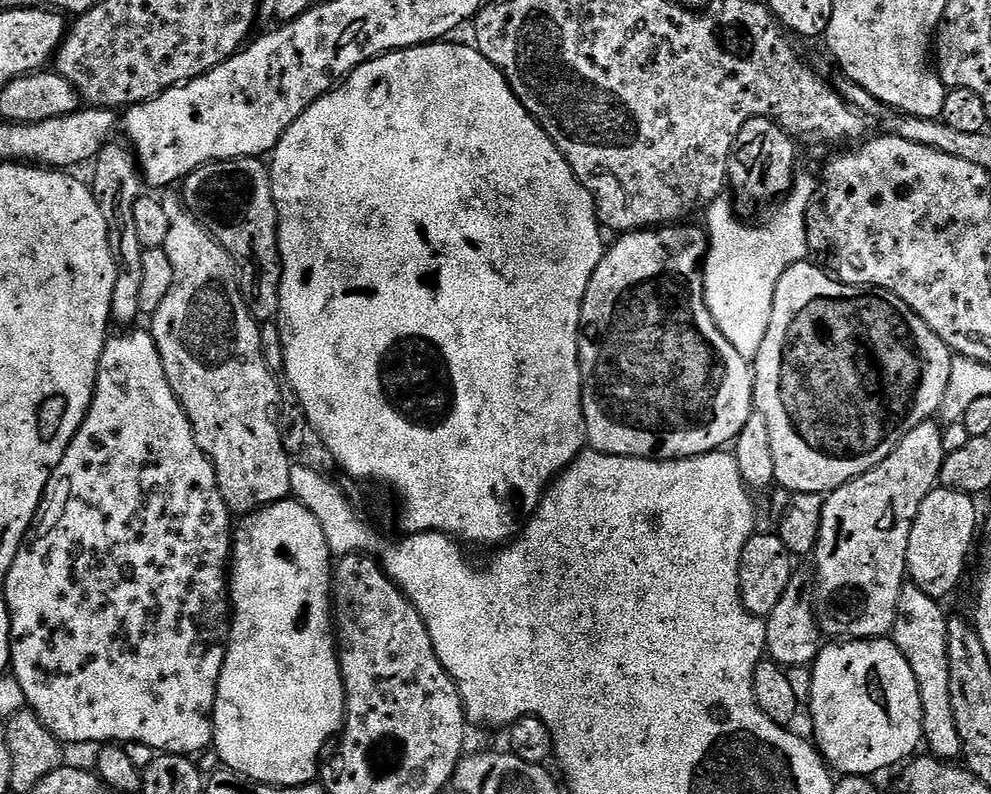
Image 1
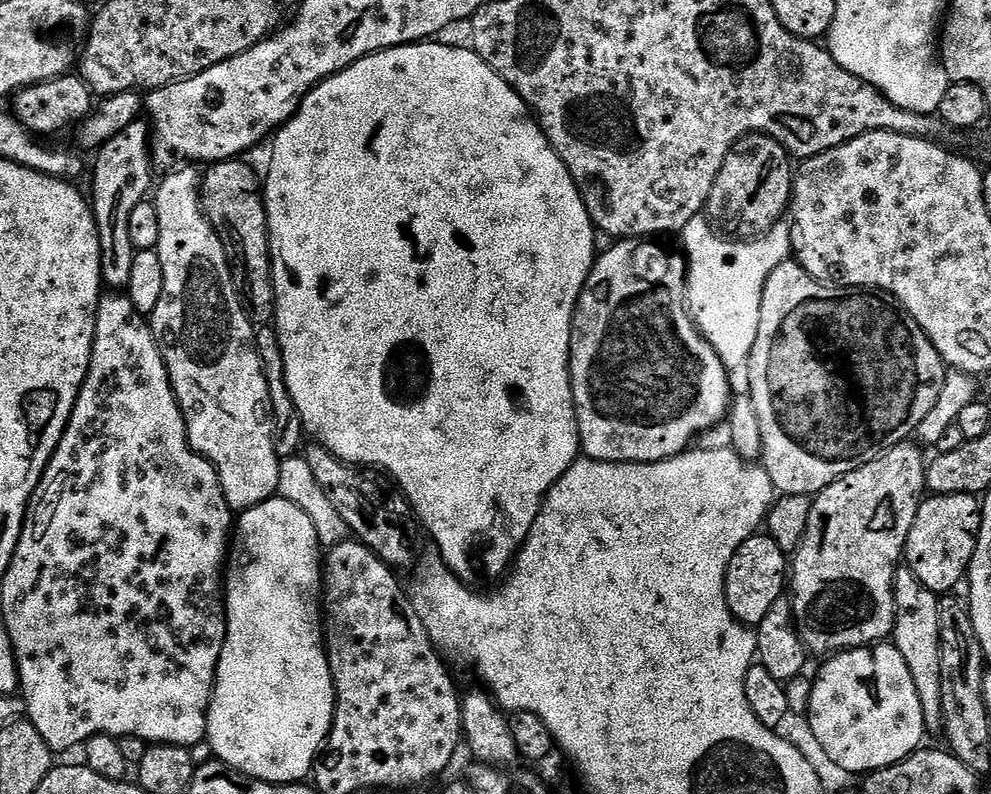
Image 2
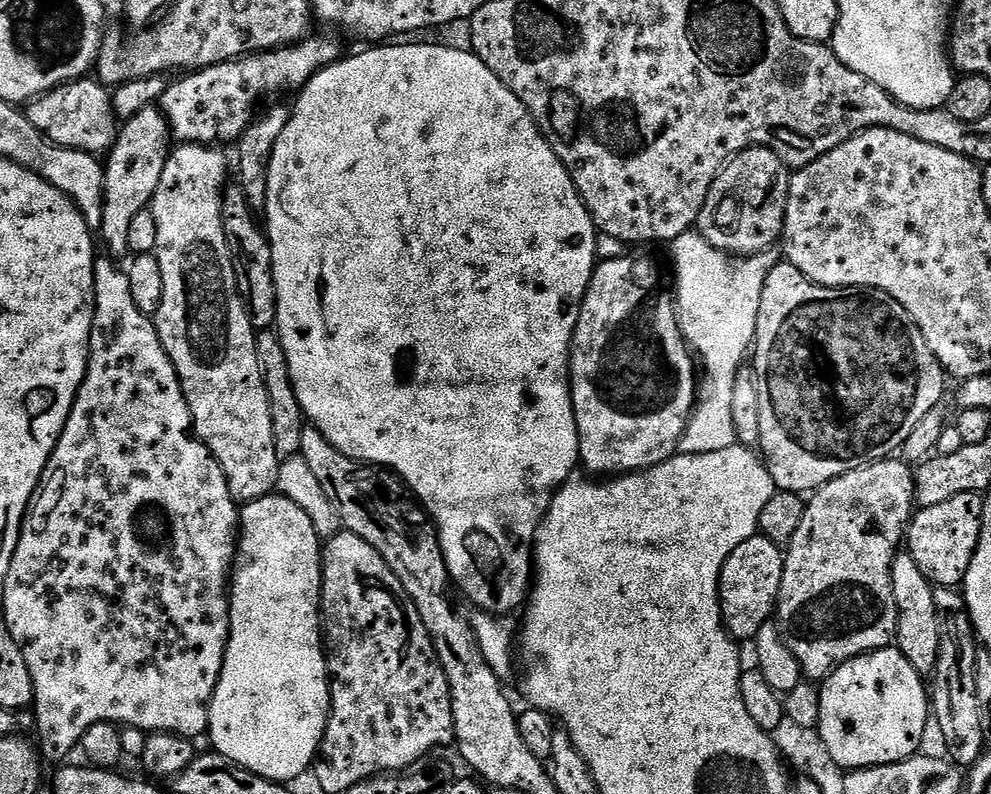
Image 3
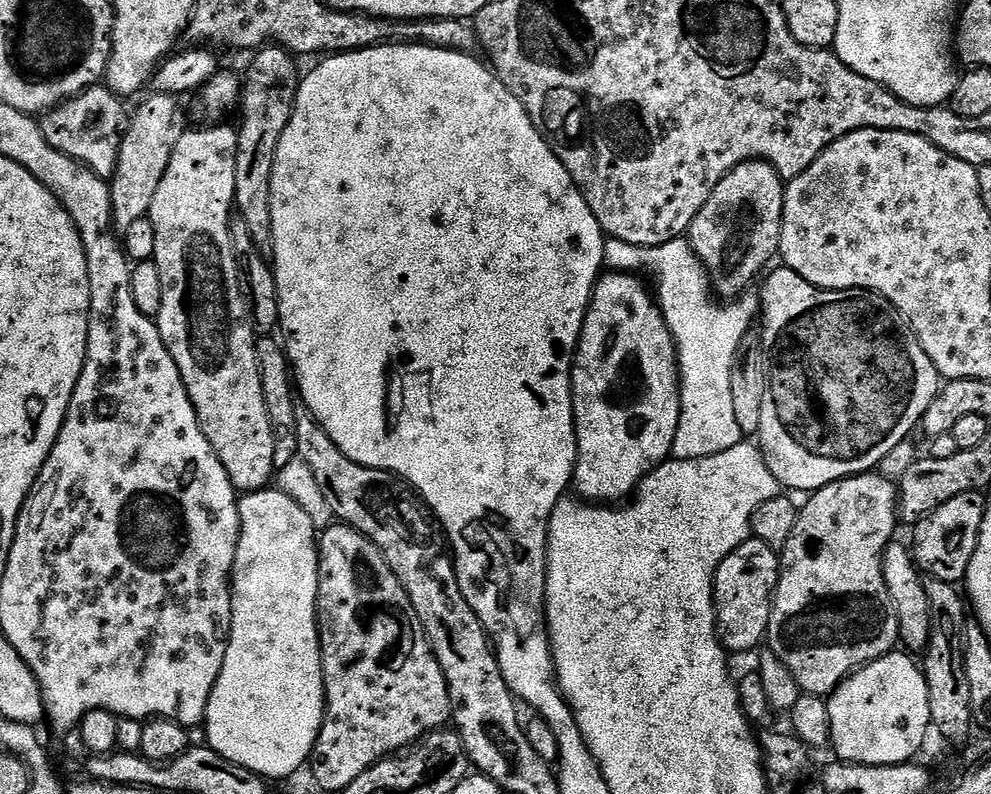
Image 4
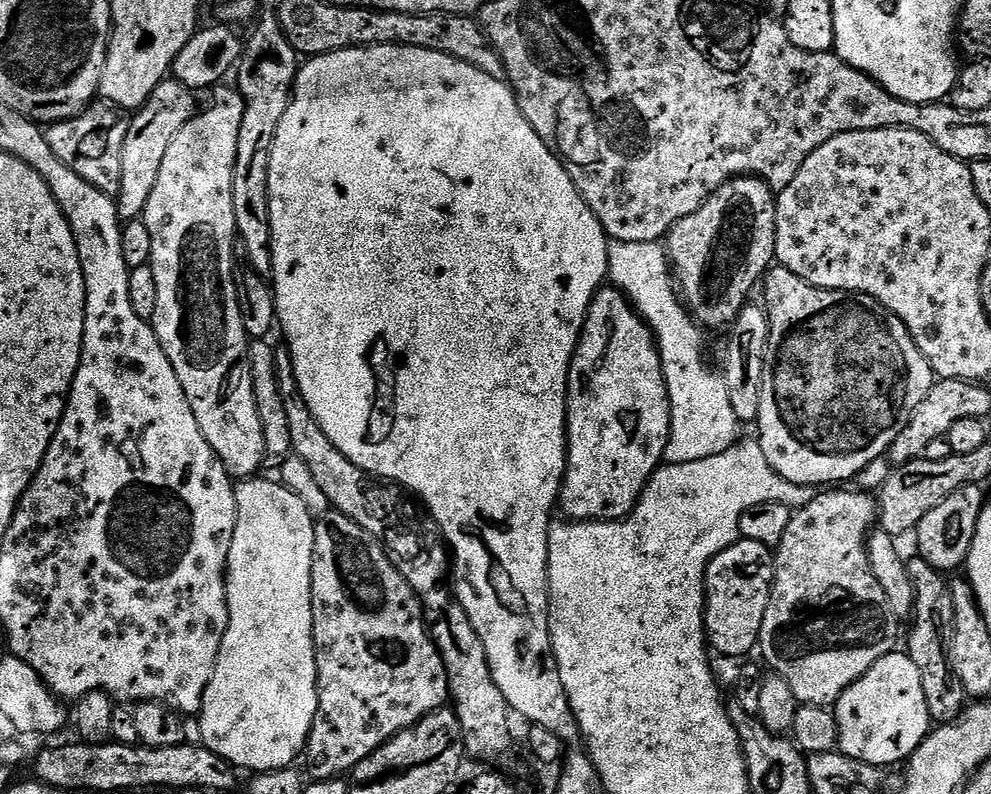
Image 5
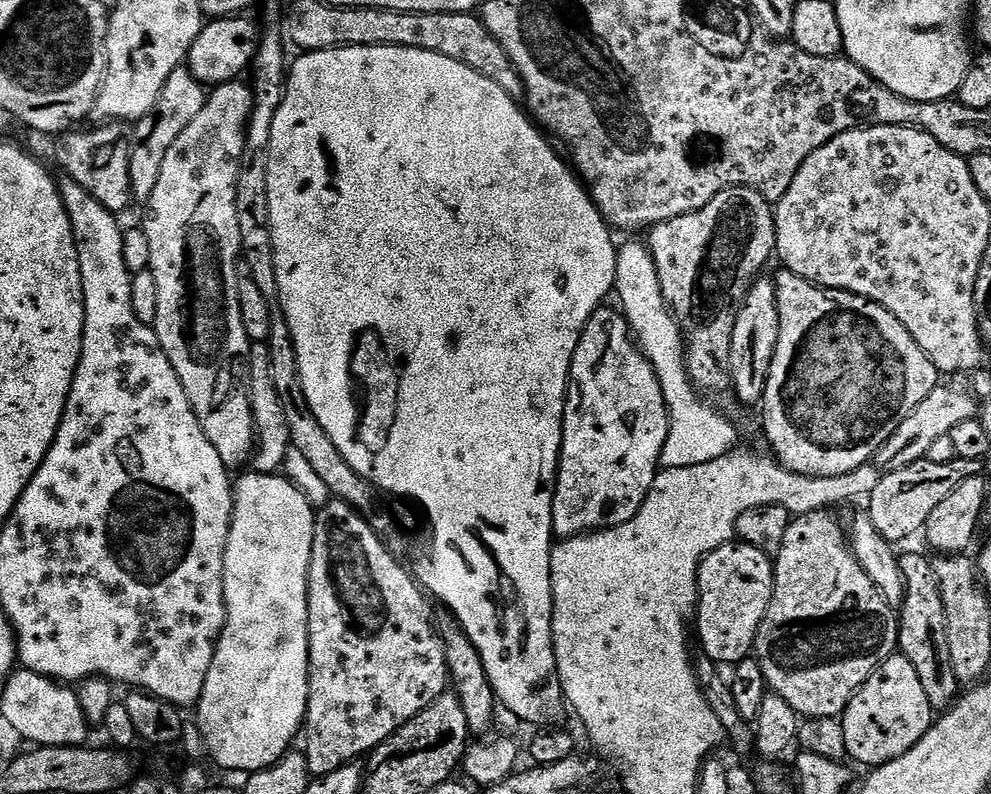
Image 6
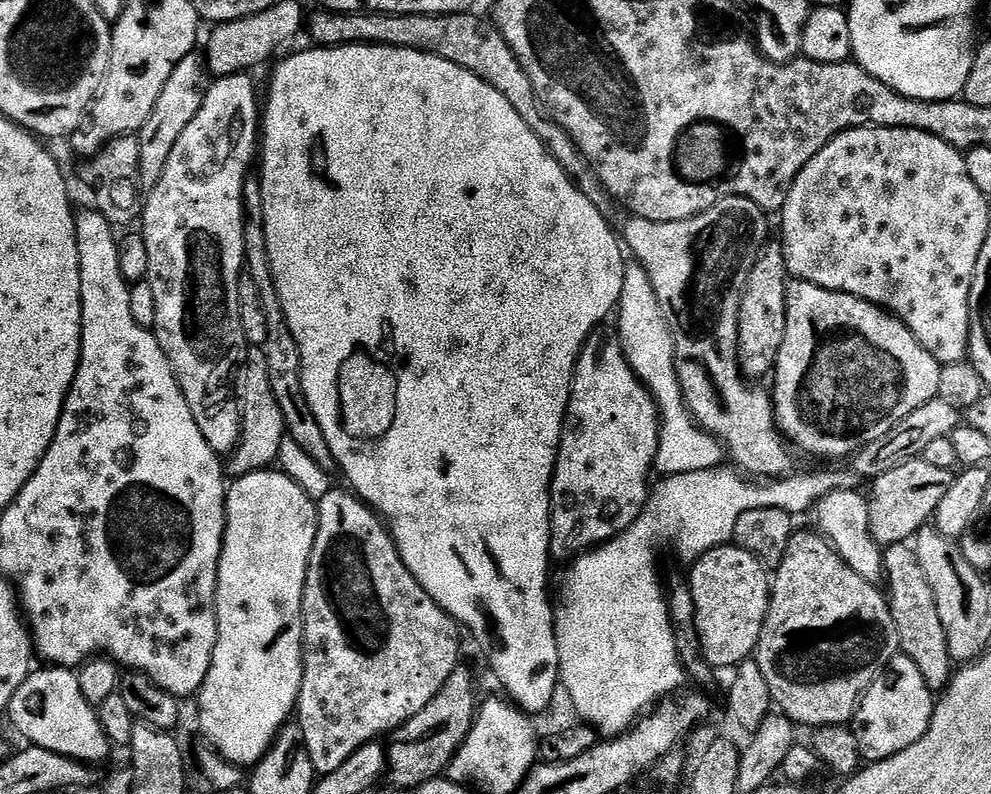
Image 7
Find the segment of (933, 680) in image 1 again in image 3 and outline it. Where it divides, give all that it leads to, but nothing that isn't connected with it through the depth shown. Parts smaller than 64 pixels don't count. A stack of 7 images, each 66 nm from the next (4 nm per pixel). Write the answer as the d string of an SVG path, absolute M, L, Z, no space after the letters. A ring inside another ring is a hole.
M906 550L897 552L892 563L892 585L894 602L898 610L895 647L914 666L921 678L931 677L938 662L938 610L934 610L934 585L918 570L918 562Z

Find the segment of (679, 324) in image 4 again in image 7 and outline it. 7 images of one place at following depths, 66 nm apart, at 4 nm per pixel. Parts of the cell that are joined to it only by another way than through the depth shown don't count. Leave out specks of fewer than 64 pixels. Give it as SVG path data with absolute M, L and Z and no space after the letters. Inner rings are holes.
M635 262L629 263L624 270L622 294L618 305L619 316L618 339L624 357L630 362L634 374L656 400L656 409L660 412L660 449L656 455L655 471L664 476L673 476L721 467L726 460L724 446L693 420L684 405L684 395L676 373L674 338L666 322L660 319L658 298L654 294L654 286L650 286L646 270Z

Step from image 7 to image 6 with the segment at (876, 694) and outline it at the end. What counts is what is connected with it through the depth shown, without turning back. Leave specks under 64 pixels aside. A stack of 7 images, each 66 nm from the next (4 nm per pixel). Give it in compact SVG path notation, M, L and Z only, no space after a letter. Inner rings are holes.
M894 655L854 694L842 717L845 750L860 764L879 766L906 754L928 732L934 713L914 666L905 656Z

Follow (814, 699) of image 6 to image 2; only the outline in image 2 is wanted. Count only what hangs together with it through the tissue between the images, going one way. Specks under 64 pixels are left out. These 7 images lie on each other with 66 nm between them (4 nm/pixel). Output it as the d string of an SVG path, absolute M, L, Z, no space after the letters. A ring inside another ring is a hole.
M916 442L896 444L889 452L884 452L874 462L846 474L841 480L836 480L830 486L826 486L813 499L810 510L810 522L803 525L804 540L794 553L794 559L790 564L790 602L791 619L794 621L795 631L798 633L801 645L811 655L827 658L838 652L846 652L849 648L864 648L887 641L892 635L892 628L896 625L896 569L901 567L904 560L904 548L908 544L910 526L914 526L914 518L920 509L920 501L926 496L926 459L922 453L921 445Z

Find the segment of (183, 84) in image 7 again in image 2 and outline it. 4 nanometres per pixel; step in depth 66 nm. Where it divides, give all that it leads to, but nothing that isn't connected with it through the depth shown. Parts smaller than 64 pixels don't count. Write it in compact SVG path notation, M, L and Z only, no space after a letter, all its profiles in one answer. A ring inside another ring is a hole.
M143 119L130 122L126 130L118 130L110 142L106 142L95 153L96 165L91 165L90 176L92 172L92 196L90 192L90 203L92 213L98 226L98 238L100 239L100 253L102 254L102 270L104 271L105 285L114 287L116 290L127 289L131 278L131 270L134 267L134 258L137 250L130 242L130 213L134 211L134 206L142 202L153 191L154 180L152 184L152 172L154 165L152 162L152 140L150 139L150 128Z

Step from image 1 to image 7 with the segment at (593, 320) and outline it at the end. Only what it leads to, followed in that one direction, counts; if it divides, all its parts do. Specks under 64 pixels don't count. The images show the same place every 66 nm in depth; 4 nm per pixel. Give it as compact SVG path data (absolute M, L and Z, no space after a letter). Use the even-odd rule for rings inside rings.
M600 334L589 336L576 359L568 413L564 415L564 433L560 436L560 453L552 476L552 556L555 559L568 562L599 548L640 517L648 503L648 475L653 475L659 449L660 412L656 409L656 400L634 374L619 339L603 340Z

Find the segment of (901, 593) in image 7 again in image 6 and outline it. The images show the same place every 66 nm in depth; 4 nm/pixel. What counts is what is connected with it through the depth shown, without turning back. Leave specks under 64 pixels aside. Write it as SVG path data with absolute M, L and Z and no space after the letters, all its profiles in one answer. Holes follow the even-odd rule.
M920 552L903 553L900 556L900 569L904 575L904 600L898 609L900 621L899 655L905 656L914 666L918 674L918 682L922 682L922 690L926 693L926 702L930 702L933 713L943 714L960 699L962 685L958 674L954 674L954 665L950 662L950 646L946 643L946 606L942 606L942 590L938 590L938 578L932 569L932 560Z

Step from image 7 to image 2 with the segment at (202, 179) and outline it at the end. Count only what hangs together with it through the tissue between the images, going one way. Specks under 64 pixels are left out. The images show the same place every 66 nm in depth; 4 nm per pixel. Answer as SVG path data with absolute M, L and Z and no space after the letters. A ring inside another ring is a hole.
M180 166L169 171L165 175L168 177L161 184L159 181L154 192L160 227L158 246L154 250L162 258L166 286L150 323L156 345L166 362L176 400L180 403L184 425L188 427L188 444L215 466L229 508L243 510L271 500L279 493L278 470L282 458L274 450L276 430L272 399L260 355L256 352L256 328L238 291L225 241L204 213L201 173L192 168L195 167Z

